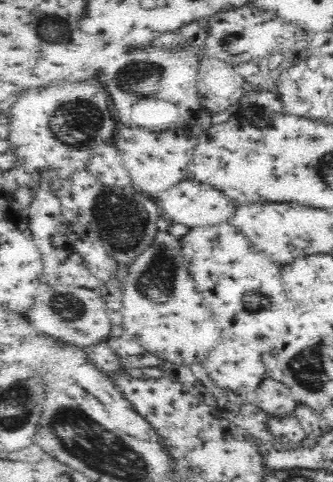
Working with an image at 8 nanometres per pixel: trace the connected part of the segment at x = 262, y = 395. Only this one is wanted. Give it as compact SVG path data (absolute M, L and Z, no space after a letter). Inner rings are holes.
M267 373L263 374L251 397L262 407L263 417L292 415L298 405L289 387Z

